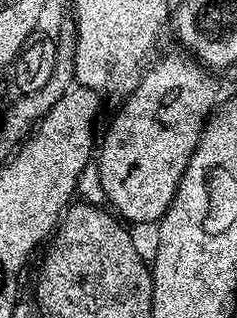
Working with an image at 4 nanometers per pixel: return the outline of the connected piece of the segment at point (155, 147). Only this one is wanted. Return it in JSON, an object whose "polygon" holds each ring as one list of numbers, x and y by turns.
{"polygon":[[166,56,141,75,136,89,113,118,104,145,98,148,105,197,133,225,157,223,168,213,182,174,204,133,205,123,221,99,217,77,184,56]]}

